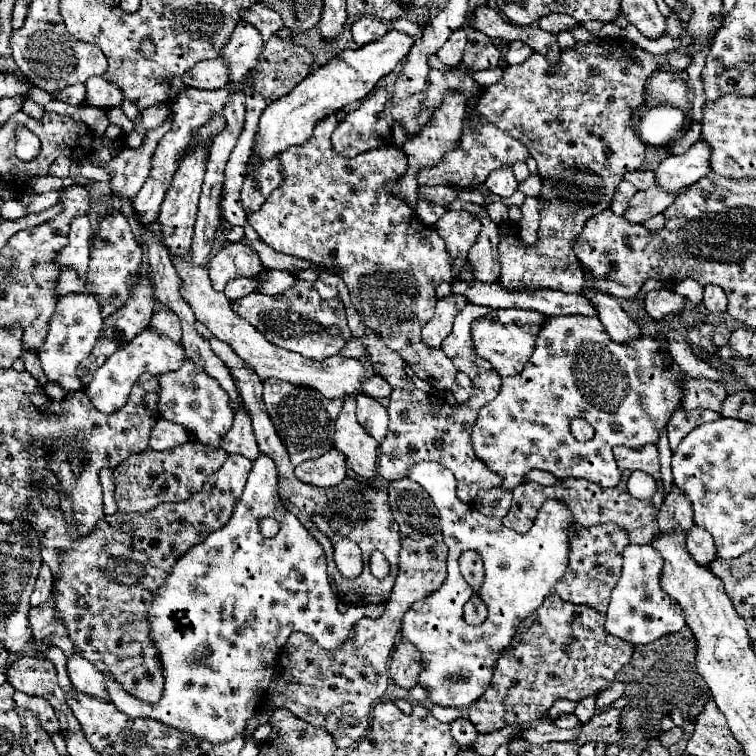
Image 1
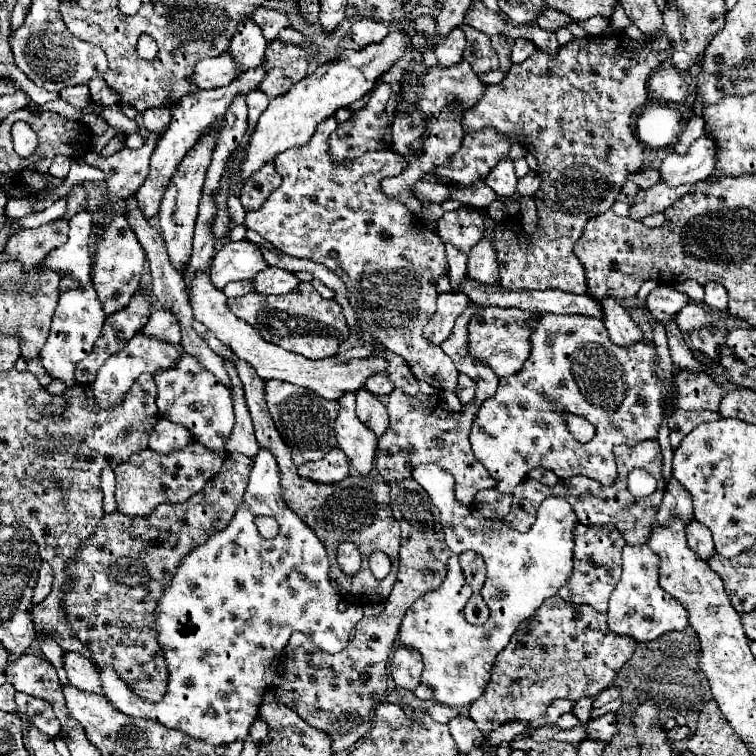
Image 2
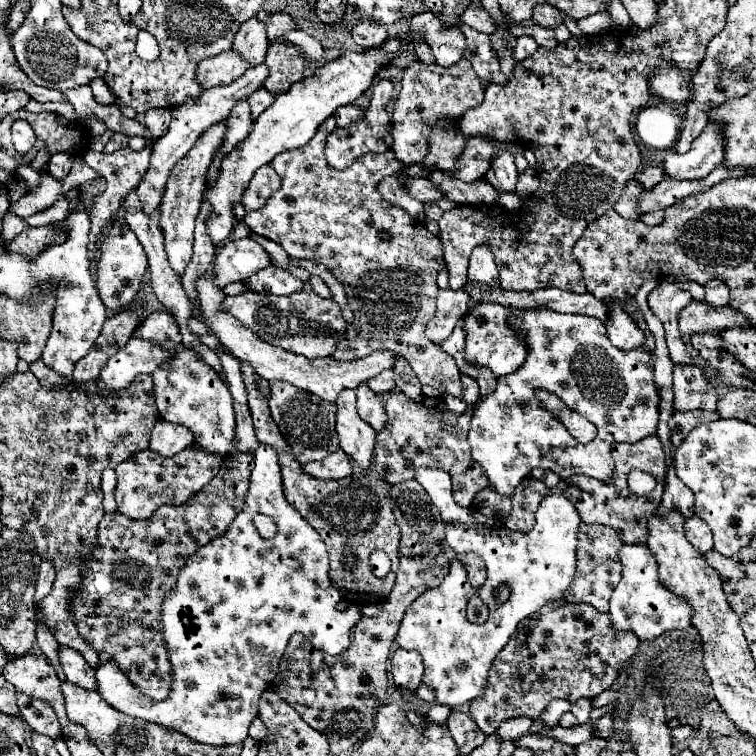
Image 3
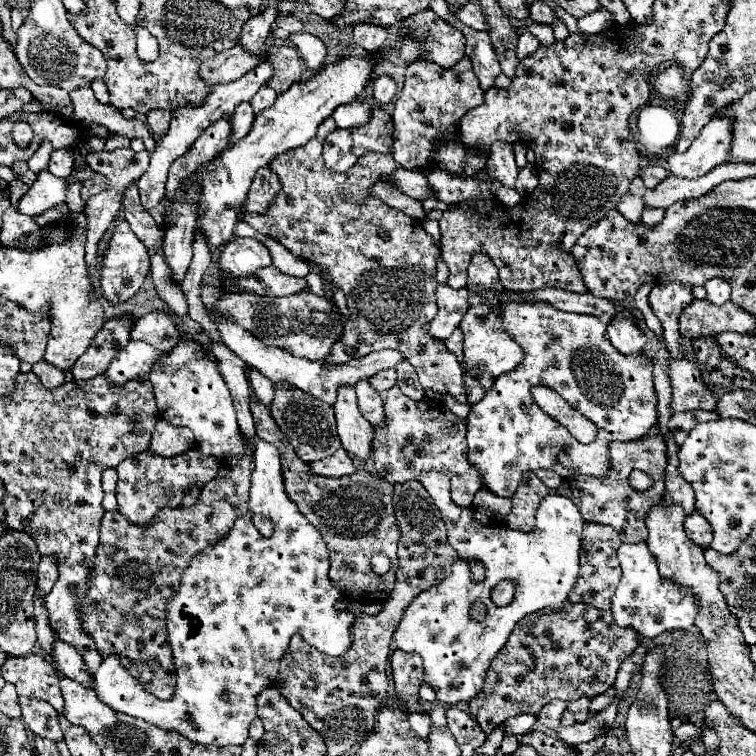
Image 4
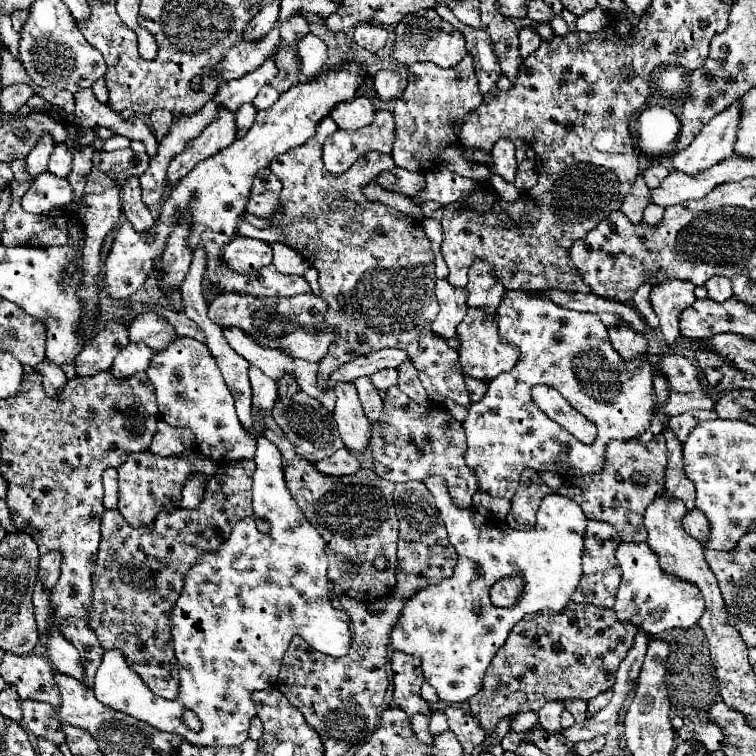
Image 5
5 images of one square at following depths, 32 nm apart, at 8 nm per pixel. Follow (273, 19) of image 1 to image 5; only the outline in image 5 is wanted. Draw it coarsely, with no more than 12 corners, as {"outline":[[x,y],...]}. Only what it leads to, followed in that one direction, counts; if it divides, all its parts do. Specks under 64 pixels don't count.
{"outline":[[294,16],[280,26],[280,36],[290,48],[310,34],[310,22]]}

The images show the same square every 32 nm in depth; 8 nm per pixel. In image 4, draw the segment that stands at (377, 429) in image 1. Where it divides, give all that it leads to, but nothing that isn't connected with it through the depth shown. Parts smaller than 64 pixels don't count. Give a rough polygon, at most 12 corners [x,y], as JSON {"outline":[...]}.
{"outline":[[358,380],[354,390],[364,418],[382,424],[380,394],[368,380]]}

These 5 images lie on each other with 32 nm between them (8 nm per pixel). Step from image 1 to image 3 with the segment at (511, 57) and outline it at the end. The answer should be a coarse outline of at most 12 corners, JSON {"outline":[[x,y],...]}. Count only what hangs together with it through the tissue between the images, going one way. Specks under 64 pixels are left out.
{"outline":[[520,36],[514,48],[514,58],[528,58],[538,44],[530,36]]}

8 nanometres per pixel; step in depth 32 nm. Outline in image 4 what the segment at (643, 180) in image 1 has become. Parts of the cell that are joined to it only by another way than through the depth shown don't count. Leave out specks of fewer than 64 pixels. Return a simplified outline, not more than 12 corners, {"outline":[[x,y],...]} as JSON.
{"outline":[[662,166],[640,172],[646,188],[658,186],[670,172]]}

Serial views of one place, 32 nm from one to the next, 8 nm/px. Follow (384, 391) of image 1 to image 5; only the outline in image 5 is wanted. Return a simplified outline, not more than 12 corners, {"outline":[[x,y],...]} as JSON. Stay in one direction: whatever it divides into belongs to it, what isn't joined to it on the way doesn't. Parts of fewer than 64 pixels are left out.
{"outline":[[384,368],[370,380],[378,390],[398,384],[398,370]]}

